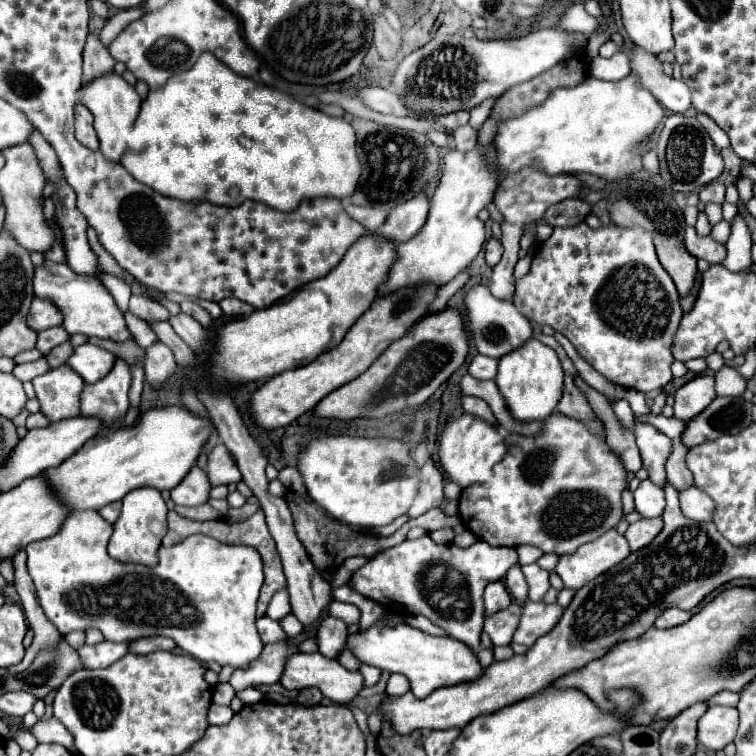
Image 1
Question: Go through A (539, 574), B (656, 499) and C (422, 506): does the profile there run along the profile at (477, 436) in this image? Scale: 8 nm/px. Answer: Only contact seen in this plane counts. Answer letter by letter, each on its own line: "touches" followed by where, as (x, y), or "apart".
A: apart
B: apart
C: touches (440, 467)

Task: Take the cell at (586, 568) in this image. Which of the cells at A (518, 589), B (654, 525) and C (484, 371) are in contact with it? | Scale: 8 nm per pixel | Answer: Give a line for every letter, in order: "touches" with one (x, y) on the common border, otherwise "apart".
A: apart
B: touches (627, 542)
C: apart

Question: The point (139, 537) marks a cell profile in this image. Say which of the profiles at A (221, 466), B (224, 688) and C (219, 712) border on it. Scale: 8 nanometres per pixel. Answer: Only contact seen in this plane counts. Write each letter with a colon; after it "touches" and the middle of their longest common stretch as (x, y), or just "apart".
A: apart
B: apart
C: apart

